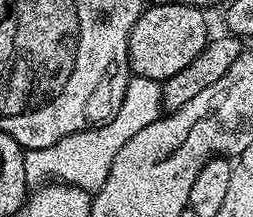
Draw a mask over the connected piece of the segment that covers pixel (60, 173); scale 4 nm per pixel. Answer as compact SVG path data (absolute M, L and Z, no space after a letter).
M129 75L126 94L122 98L122 106L103 124L95 128L87 128L81 132L70 134L54 146L45 148L29 148L24 153L24 169L29 189L35 190L49 182L69 184L89 194L95 194L106 182L106 174L110 174L110 166L114 166L114 158L118 158L118 150L138 134L138 130L146 130L150 122L159 120L162 115L162 84L154 78L142 78Z

